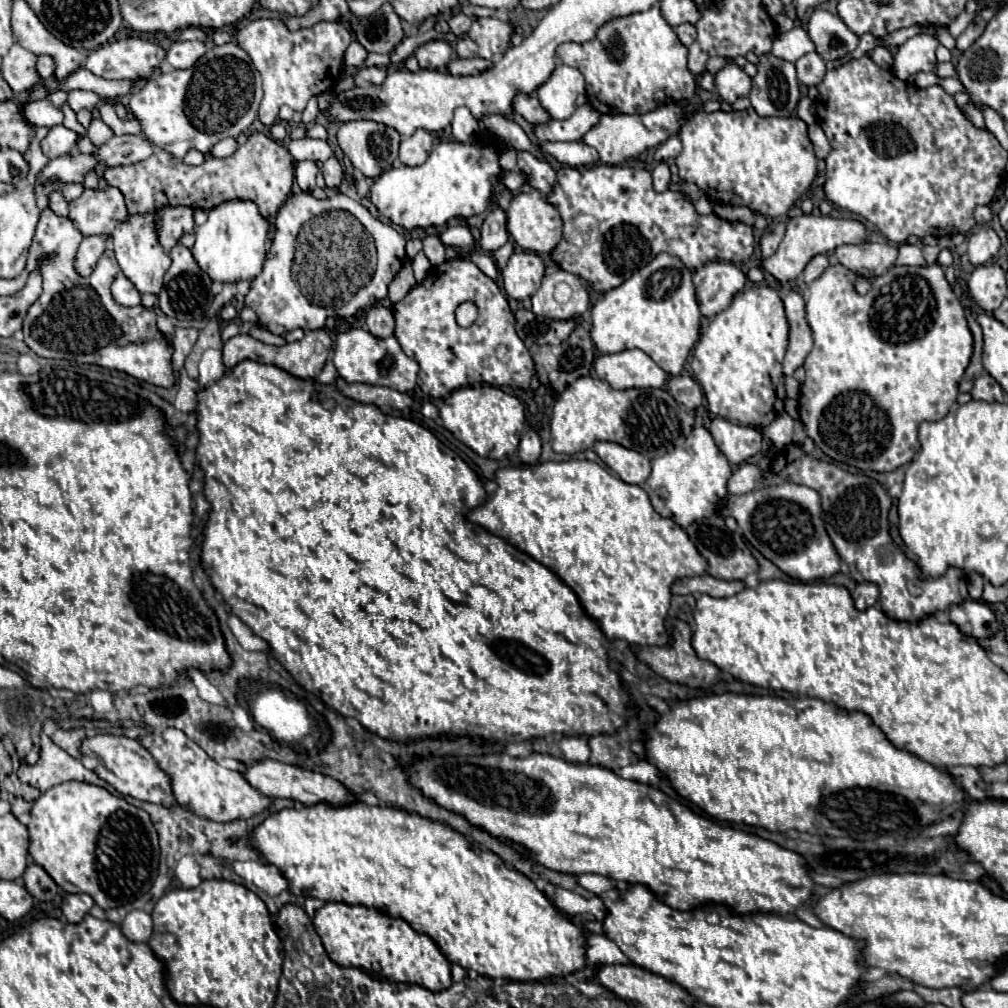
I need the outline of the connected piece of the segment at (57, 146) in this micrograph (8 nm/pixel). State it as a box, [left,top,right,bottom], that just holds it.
[41,125,79,159]

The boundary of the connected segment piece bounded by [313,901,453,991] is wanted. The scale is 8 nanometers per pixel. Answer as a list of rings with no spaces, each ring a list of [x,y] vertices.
[[[325,903],[313,917],[327,955],[341,967],[357,967],[365,973],[391,983],[415,983],[429,991],[445,991],[451,987],[451,963],[439,947],[427,937],[411,929],[405,919],[389,917],[379,909],[349,903]]]

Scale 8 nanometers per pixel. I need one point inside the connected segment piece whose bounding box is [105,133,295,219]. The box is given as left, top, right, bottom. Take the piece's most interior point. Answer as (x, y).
(261, 171)

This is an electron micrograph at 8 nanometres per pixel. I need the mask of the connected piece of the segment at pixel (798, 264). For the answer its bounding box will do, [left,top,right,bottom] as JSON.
[761,215,869,283]

